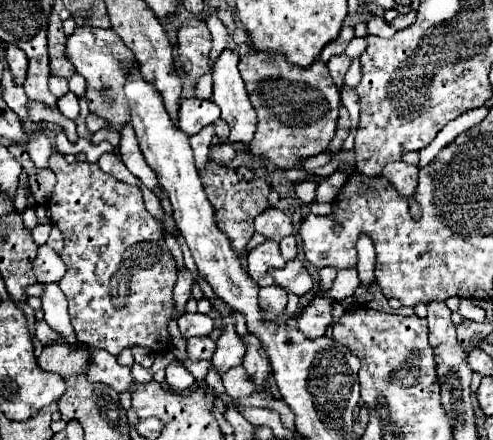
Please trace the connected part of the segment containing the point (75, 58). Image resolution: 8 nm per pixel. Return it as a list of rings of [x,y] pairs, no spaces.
[[[77,26],[71,36],[67,36],[65,42],[65,56],[75,66],[77,74],[81,74],[87,80],[87,104],[89,110],[99,114],[109,122],[107,128],[119,130],[125,122],[129,122],[129,104],[123,94],[125,84],[125,70],[119,66],[121,60],[135,58],[133,52],[121,42],[113,30],[105,28],[91,28],[91,26]]]

